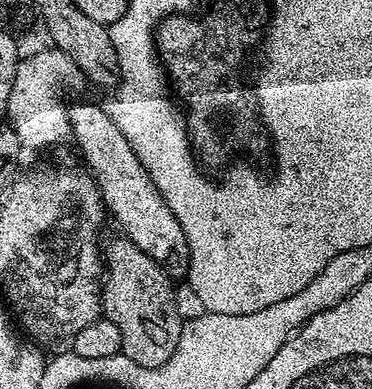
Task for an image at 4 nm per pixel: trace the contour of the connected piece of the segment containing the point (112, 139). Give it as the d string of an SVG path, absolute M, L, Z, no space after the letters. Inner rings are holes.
M73 102L68 105L67 118L71 121L70 137L75 138L80 152L83 153L84 160L87 161L85 163L86 169L95 178L95 183L99 186L104 207L109 211L110 217L111 214L115 217L116 224L123 229L120 230L122 237L128 238L133 244L137 244L137 248L141 248L141 252L153 256L153 260L157 260L160 268L166 274L171 275L172 279L186 279L189 268L189 244L185 240L185 228L181 228L181 224L177 224L177 216L173 216L173 212L169 212L169 204L165 204L161 192L153 184L153 180L147 169L141 164L141 160L137 160L129 140L121 136L121 130L113 124L113 120L107 115L107 111L102 105L93 106L89 102L77 102L75 104Z

